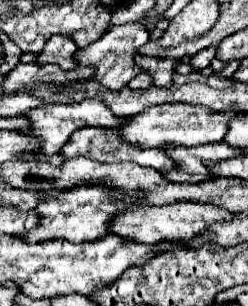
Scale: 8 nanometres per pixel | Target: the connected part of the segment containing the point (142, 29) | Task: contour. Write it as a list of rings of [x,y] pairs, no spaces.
[[[143,23],[115,25],[115,27],[111,27],[105,35],[101,35],[95,43],[89,43],[87,47],[79,49],[77,55],[75,55],[75,59],[77,59],[81,65],[93,65],[93,67],[97,67],[97,71],[95,71],[95,79],[99,79],[99,83],[105,85],[107,89],[111,89],[111,91],[119,91],[119,89],[125,87],[133,77],[137,77],[139,73],[143,73],[143,71],[139,71],[139,67],[135,67],[135,55],[139,53],[139,47],[145,45],[149,39],[151,39],[151,37],[149,37],[149,31],[147,31],[147,27],[145,27]]]

